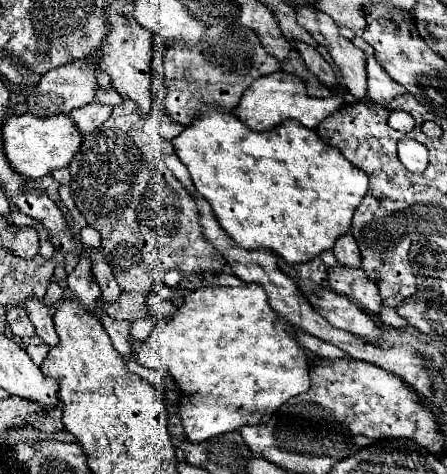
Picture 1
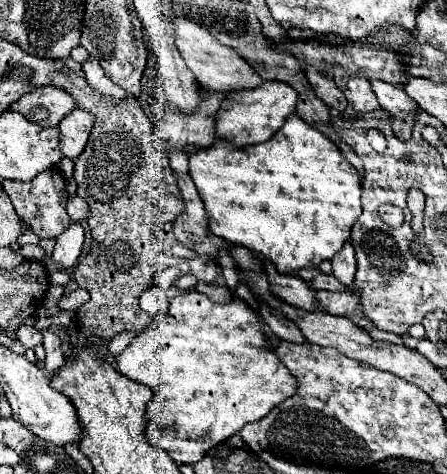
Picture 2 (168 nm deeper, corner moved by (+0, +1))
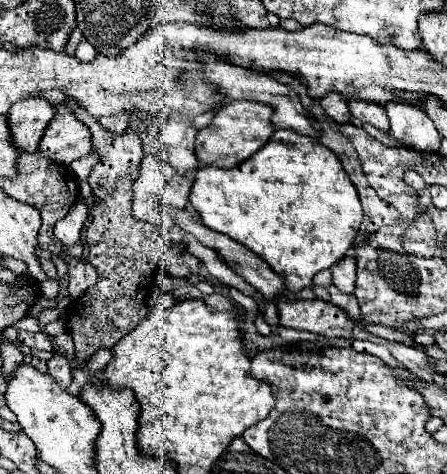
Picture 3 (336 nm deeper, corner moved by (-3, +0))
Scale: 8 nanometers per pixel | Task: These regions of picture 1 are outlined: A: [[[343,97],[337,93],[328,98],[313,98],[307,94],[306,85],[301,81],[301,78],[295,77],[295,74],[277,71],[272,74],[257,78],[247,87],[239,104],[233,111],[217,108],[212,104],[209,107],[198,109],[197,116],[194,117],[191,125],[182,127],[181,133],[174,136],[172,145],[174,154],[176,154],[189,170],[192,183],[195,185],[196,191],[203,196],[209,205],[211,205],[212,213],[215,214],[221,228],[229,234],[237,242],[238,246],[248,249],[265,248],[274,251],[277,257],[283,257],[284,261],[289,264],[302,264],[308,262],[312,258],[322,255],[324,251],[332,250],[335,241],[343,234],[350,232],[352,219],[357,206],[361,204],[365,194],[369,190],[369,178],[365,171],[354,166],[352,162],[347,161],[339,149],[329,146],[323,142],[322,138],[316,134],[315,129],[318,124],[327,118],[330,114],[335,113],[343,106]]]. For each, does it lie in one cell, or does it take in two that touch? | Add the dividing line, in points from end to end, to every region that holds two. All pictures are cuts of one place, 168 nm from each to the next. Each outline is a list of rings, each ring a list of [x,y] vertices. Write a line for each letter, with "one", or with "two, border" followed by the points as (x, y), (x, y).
A: two, border (231, 111), (249, 128), (256, 131), (271, 129), (290, 118), (314, 129)

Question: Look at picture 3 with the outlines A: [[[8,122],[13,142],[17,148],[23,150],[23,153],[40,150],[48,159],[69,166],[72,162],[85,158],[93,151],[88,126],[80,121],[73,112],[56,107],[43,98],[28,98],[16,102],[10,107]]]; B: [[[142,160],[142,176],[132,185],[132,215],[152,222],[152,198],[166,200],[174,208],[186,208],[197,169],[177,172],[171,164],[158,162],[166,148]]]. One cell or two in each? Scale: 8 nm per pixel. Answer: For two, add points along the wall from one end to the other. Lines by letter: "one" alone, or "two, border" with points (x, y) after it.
A: two, border (60, 108), (45, 127), (43, 136), (38, 143), (39, 149)
B: one

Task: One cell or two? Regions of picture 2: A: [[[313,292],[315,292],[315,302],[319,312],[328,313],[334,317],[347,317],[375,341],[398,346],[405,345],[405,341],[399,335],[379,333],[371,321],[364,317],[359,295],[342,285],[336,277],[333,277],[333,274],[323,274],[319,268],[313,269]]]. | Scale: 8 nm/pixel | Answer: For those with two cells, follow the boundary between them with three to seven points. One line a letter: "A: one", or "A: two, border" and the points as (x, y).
A: two, border (348, 289), (342, 291), (320, 289), (315, 292)

